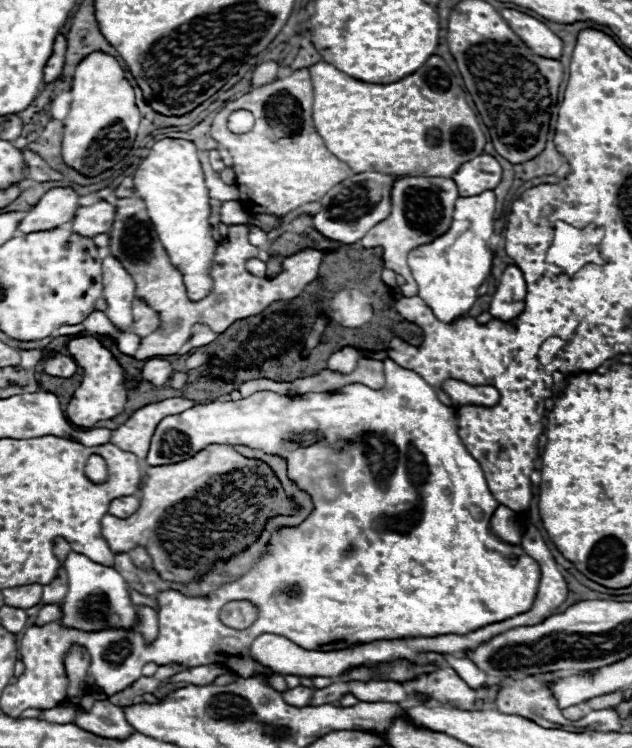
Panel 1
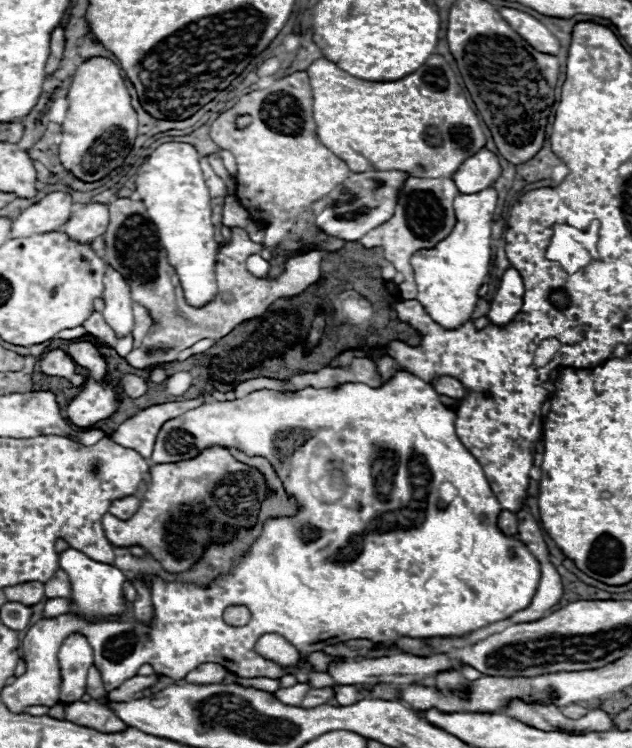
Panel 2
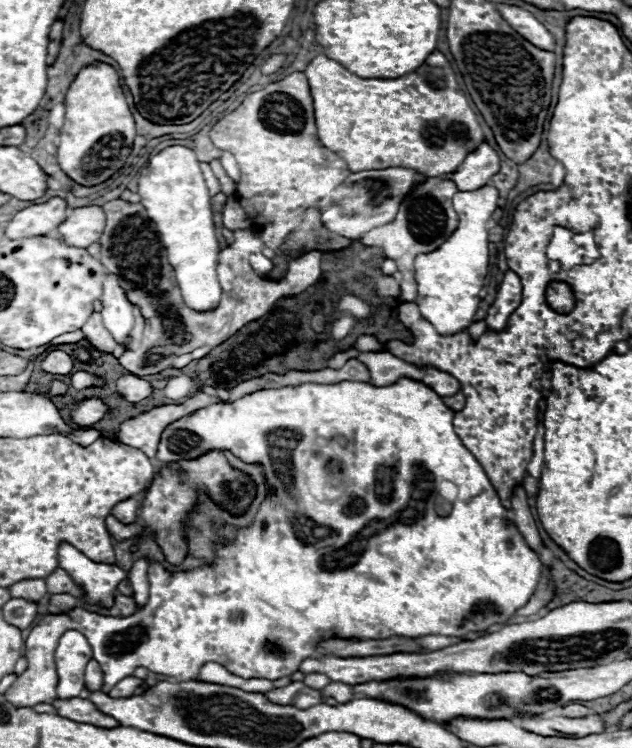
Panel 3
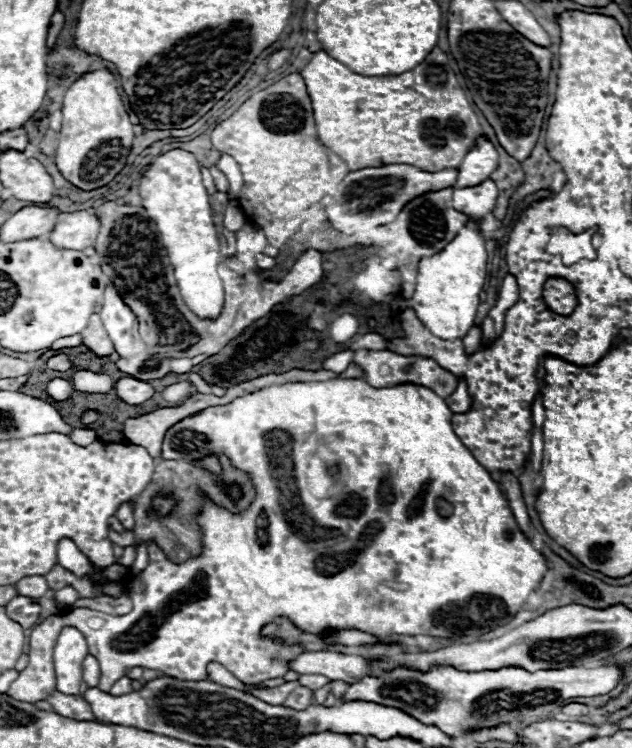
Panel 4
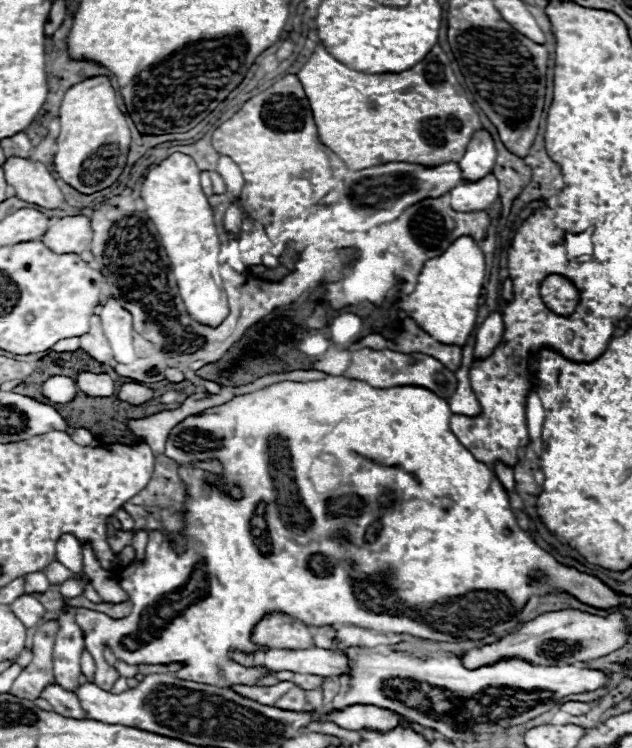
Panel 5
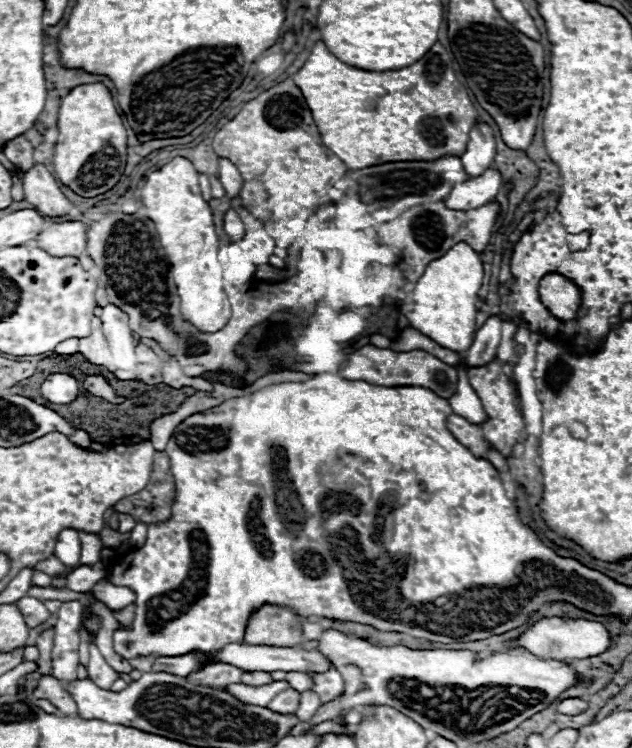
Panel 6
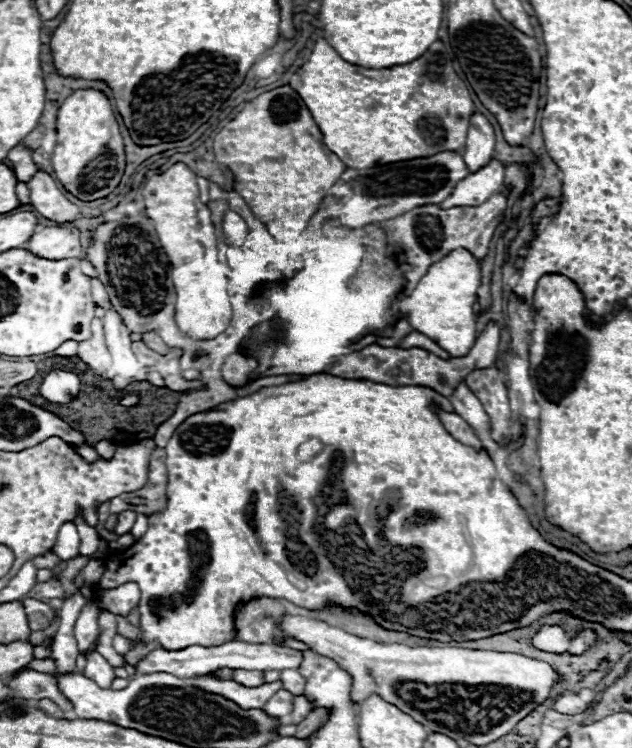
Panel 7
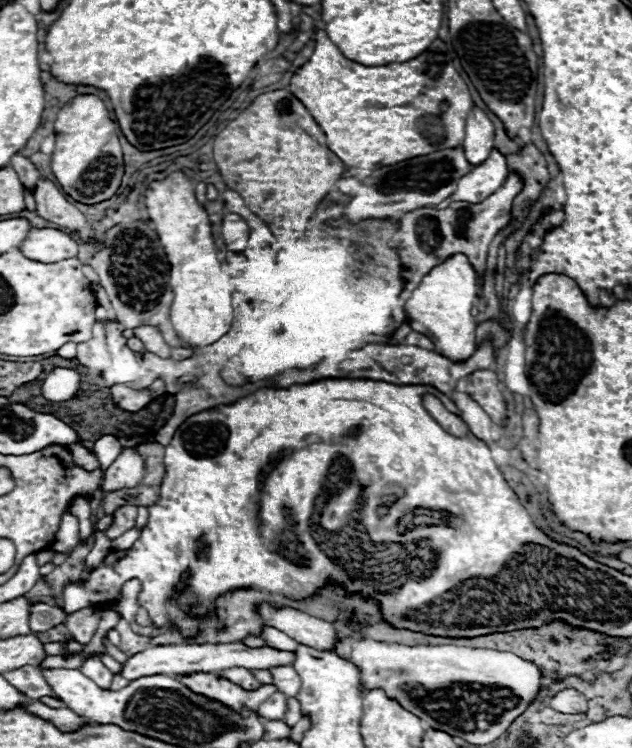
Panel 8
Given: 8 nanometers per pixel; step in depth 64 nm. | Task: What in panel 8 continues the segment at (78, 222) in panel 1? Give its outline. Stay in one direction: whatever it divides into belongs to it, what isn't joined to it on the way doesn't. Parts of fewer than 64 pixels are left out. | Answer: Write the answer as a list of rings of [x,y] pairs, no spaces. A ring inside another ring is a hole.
[[[32,228],[20,250],[38,262],[58,262],[78,256],[78,242],[56,228]]]

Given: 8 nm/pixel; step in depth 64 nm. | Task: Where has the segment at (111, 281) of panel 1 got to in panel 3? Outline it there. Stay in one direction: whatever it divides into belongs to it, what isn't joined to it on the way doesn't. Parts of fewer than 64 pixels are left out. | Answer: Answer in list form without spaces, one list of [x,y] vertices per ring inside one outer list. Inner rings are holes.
[[[108,274],[104,278],[104,294],[102,294],[102,320],[104,326],[110,330],[116,342],[126,342],[130,346],[130,330],[134,326],[134,314],[132,304],[126,298],[126,292],[122,290],[118,276]]]

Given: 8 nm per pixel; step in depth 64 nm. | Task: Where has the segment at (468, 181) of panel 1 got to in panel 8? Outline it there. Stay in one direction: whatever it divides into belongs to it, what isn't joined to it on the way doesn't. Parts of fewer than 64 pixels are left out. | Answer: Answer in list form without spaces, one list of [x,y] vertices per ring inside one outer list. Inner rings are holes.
[[[472,108],[466,118],[466,138],[464,138],[464,154],[472,166],[478,166],[490,156],[490,148],[494,146],[494,126],[484,110]]]

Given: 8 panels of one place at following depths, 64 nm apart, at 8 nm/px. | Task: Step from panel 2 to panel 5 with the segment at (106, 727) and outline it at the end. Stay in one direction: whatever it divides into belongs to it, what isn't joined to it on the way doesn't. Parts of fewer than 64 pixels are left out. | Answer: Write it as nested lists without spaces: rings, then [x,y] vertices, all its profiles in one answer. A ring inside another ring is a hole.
[[[58,684],[48,686],[48,688],[42,692],[40,698],[48,700],[48,702],[52,704],[54,712],[58,712],[58,714],[66,714],[68,718],[88,718],[86,712],[82,710],[82,706],[80,706],[78,696],[72,694],[72,692],[62,690]]]

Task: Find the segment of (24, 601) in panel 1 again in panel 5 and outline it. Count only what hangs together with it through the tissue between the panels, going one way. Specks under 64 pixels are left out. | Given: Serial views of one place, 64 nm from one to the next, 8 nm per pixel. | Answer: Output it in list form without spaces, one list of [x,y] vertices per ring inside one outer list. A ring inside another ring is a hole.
[[[34,572],[24,578],[24,594],[34,594],[34,592],[46,592],[50,586],[48,578],[44,572]]]

